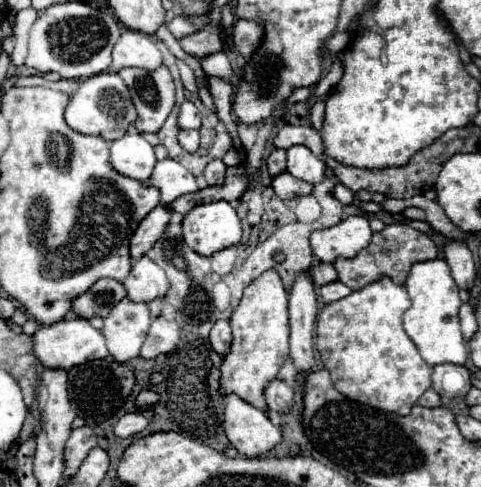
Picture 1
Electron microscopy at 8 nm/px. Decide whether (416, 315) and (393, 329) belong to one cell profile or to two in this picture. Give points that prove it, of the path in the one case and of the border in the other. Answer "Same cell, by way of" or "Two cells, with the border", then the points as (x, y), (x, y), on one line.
Two cells, with the border (405, 285), (412, 304), (405, 312), (403, 326), (409, 338), (419, 349), (423, 360), (432, 367)

